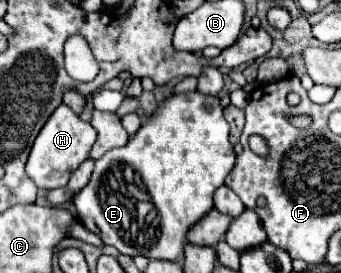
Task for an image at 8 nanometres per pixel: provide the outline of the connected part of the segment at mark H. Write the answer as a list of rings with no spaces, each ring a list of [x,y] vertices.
[[[59,105],[53,115],[47,119],[47,123],[43,125],[43,129],[39,131],[35,143],[33,143],[33,149],[29,153],[29,159],[27,159],[27,165],[25,165],[25,171],[27,175],[33,179],[33,183],[39,187],[39,189],[55,189],[55,187],[63,187],[67,185],[71,173],[89,157],[89,151],[95,143],[95,129],[81,121],[79,115],[75,115],[67,105]]]

